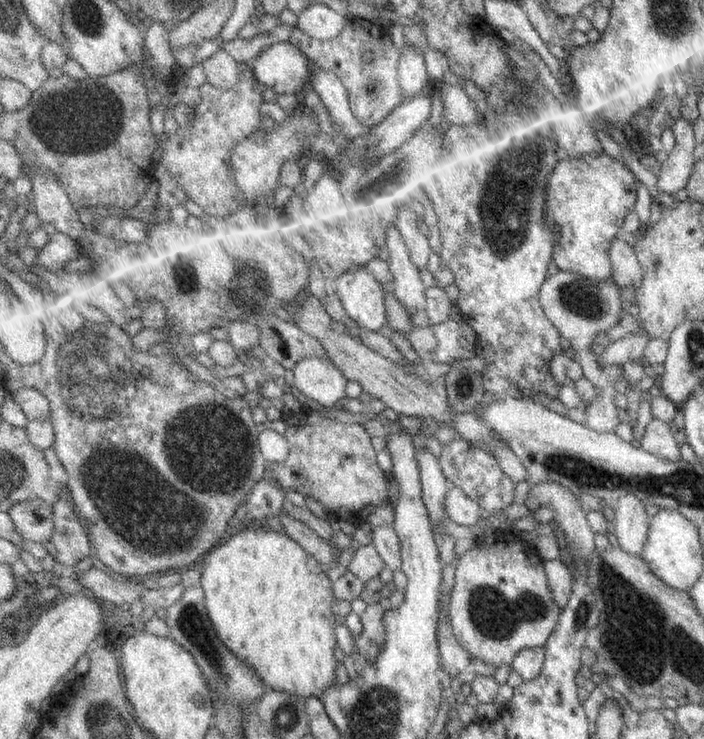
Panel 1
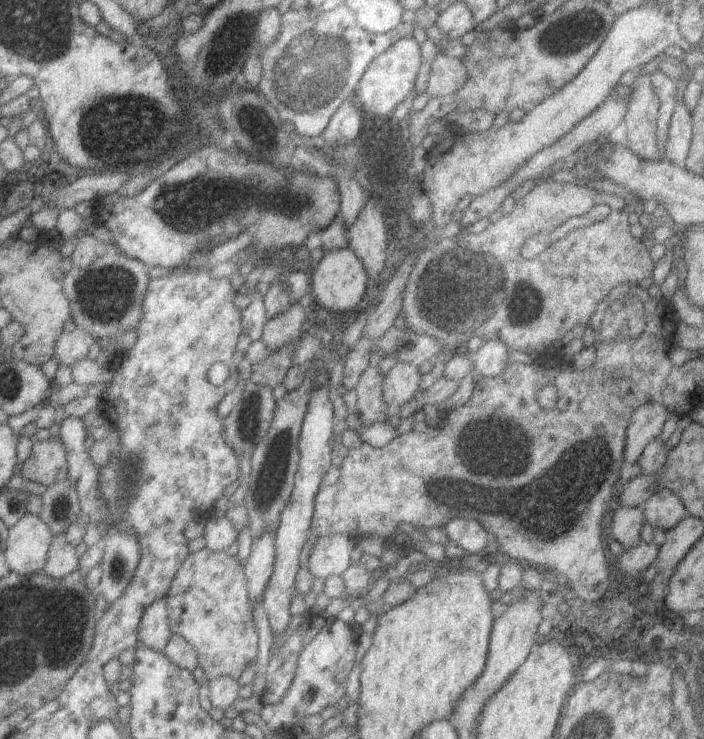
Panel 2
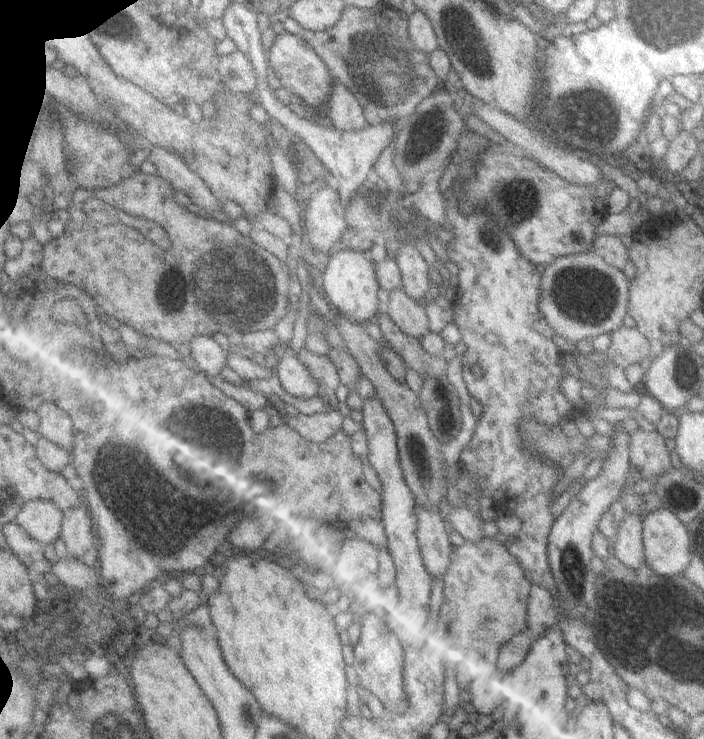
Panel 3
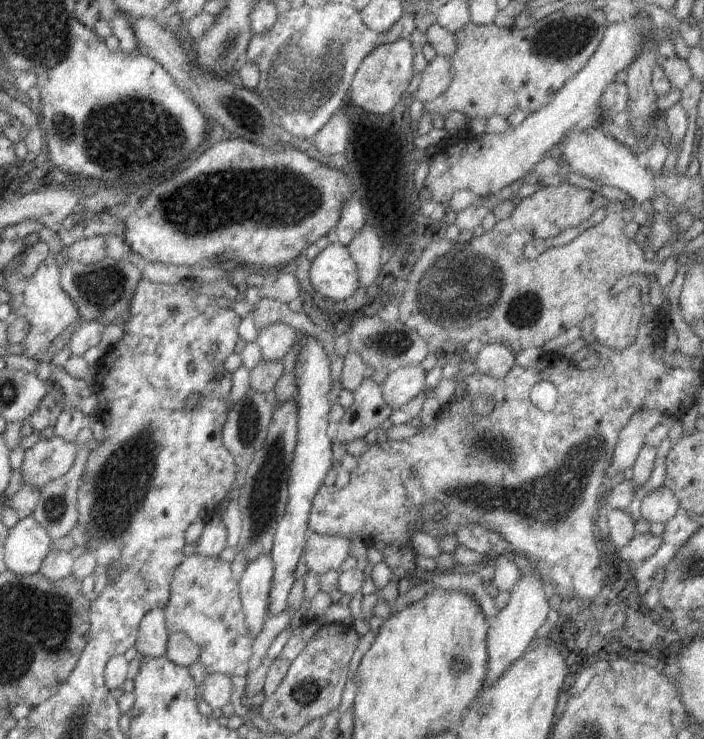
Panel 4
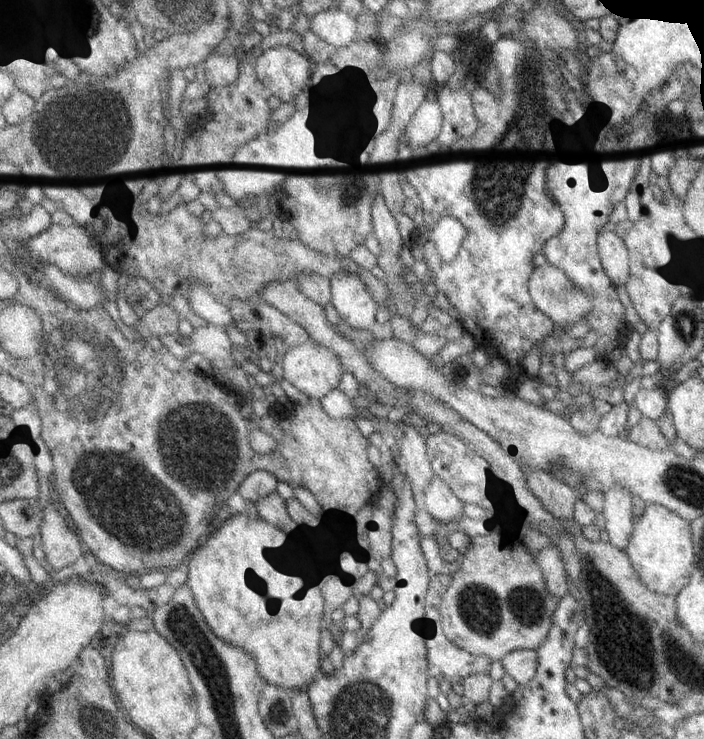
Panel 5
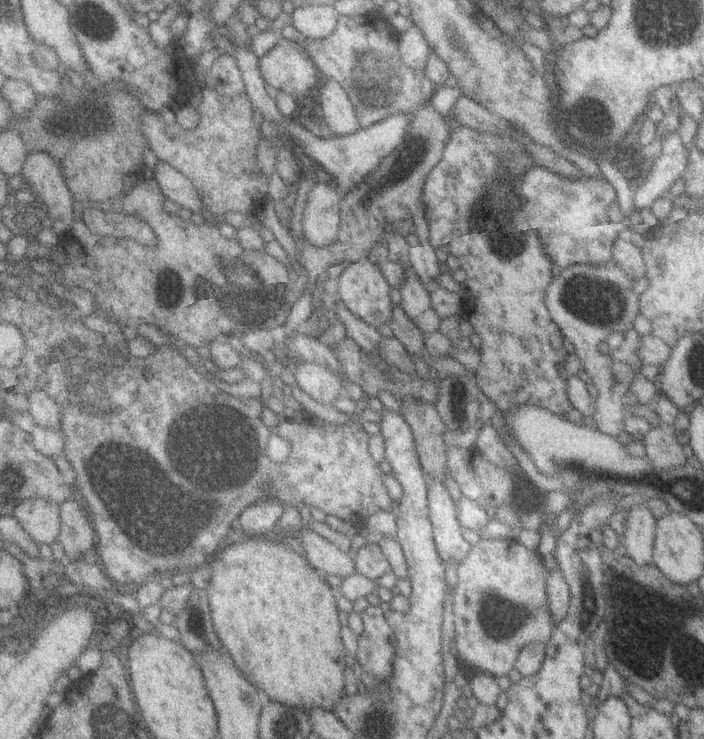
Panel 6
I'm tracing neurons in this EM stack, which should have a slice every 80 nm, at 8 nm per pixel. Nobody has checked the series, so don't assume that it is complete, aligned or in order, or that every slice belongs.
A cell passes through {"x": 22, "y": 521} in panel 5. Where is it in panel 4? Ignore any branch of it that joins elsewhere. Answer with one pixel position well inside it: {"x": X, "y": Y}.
{"x": 658, "y": 506}

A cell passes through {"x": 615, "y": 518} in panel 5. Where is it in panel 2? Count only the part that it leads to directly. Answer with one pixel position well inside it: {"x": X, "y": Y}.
{"x": 63, "y": 559}

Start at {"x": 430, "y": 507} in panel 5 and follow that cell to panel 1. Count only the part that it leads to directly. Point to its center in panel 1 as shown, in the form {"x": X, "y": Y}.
{"x": 461, "y": 509}

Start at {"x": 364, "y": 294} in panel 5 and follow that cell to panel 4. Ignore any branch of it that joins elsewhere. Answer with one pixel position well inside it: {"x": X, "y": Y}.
{"x": 333, "y": 274}

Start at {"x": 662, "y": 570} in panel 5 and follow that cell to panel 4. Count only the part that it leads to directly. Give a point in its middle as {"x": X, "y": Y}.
{"x": 27, "y": 545}

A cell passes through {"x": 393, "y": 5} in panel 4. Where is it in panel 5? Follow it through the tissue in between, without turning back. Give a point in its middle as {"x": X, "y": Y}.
{"x": 335, "y": 27}

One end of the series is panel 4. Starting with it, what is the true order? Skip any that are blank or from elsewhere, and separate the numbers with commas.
4, 2, 3, 6, 1, 5

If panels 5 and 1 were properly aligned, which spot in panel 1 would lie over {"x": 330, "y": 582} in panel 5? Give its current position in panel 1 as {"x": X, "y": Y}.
{"x": 338, "y": 583}

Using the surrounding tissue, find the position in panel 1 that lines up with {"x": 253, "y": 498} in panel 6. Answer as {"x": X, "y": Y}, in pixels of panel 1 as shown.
{"x": 252, "y": 497}

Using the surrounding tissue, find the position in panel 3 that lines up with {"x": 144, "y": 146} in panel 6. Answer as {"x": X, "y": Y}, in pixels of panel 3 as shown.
{"x": 146, "y": 140}

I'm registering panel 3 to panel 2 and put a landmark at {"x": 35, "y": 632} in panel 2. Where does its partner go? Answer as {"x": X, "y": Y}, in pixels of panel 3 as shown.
{"x": 661, "y": 628}

